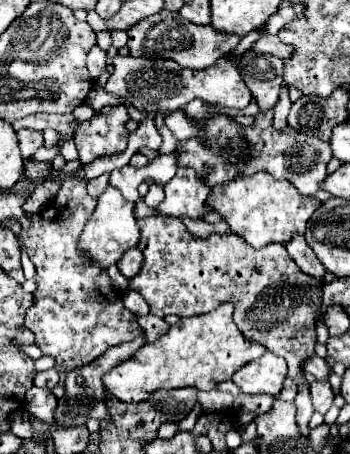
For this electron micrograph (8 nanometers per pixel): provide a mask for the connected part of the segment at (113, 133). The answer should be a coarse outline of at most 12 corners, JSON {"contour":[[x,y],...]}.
{"contour":[[104,106],[74,134],[80,162],[128,144],[128,108]]}

